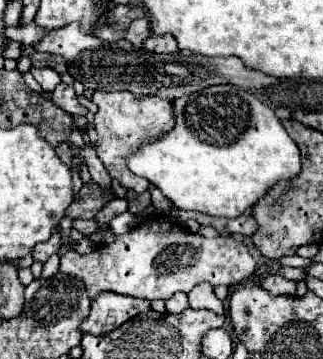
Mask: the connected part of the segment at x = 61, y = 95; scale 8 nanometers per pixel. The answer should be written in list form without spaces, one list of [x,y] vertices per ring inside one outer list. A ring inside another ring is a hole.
[[[60,82],[56,86],[56,90],[52,92],[52,102],[58,104],[68,114],[80,114],[80,116],[86,116],[88,114],[88,108],[84,108],[78,102],[78,96],[76,96],[74,88],[68,86],[68,84],[64,84],[64,82]]]

